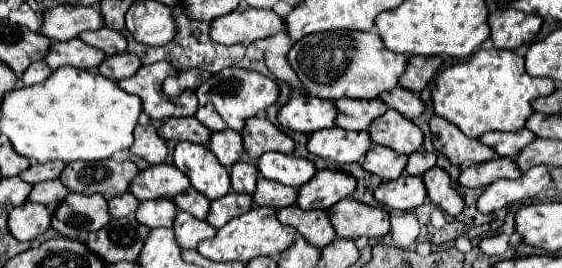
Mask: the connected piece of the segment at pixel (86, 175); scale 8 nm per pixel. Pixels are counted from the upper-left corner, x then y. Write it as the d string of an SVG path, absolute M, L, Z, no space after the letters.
M102 159L94 163L74 161L64 167L60 181L74 193L82 195L100 193L108 201L114 195L126 193L136 173L138 169L132 161L122 161L122 163L112 159Z

